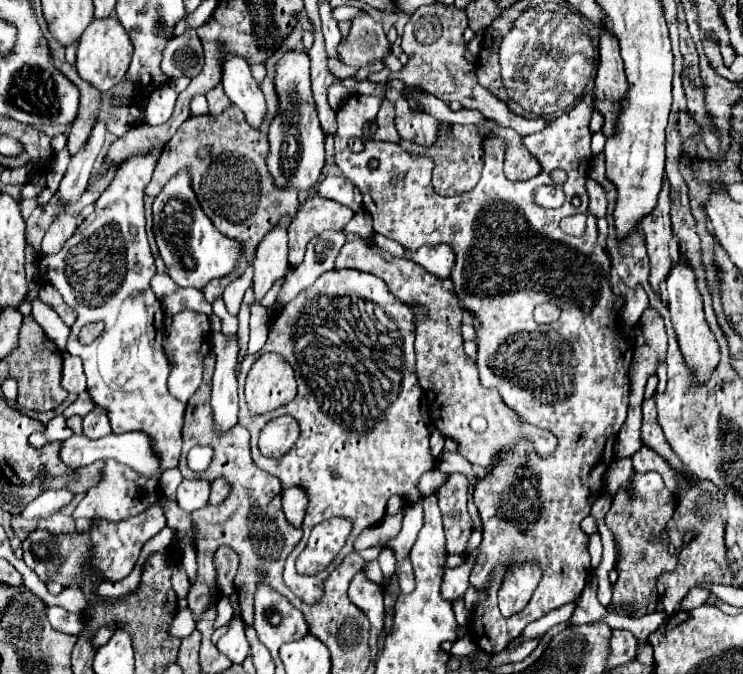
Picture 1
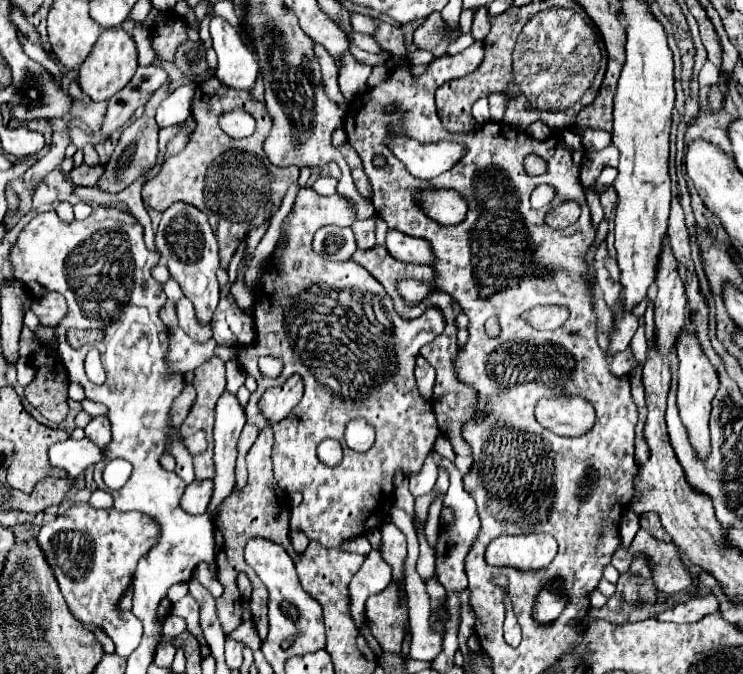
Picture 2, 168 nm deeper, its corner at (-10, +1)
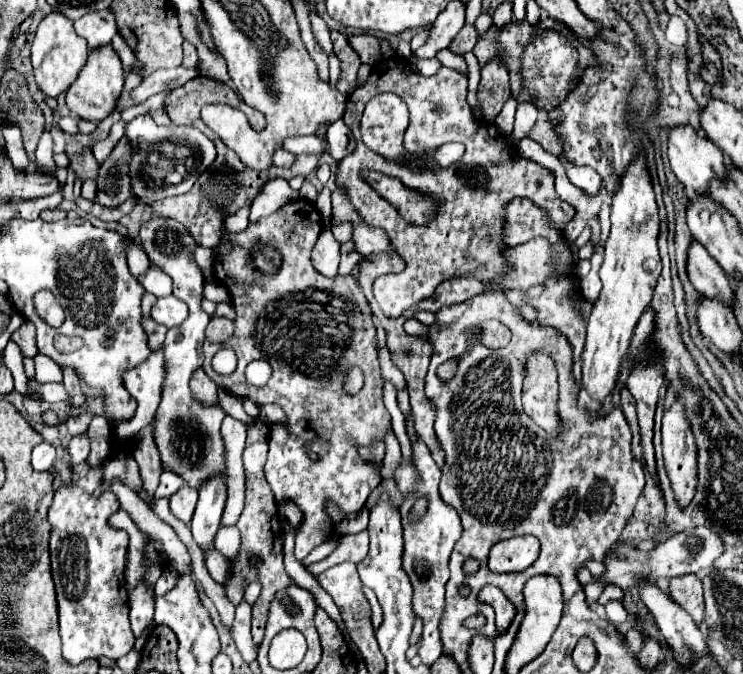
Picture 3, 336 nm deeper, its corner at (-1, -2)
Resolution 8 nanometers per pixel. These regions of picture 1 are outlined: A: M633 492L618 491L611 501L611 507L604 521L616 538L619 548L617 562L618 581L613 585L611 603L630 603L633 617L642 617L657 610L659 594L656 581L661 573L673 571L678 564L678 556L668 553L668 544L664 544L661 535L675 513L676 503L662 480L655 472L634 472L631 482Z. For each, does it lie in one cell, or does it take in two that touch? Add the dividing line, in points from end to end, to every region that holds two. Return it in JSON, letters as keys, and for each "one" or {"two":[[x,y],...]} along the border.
{"A":"one"}

